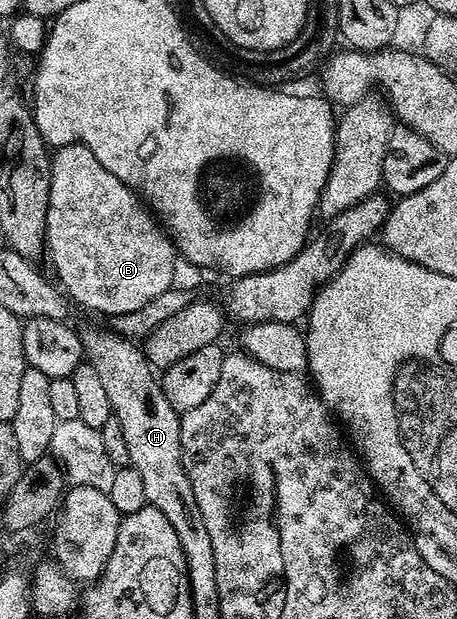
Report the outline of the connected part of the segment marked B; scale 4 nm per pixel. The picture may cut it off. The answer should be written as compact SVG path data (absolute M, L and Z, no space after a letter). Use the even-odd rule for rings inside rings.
M62 143L62 148L51 156L51 194L45 223L45 252L57 271L56 279L60 287L74 305L82 304L93 312L105 312L106 317L127 314L127 310L136 310L138 306L151 302L151 298L159 298L163 290L172 288L171 274L175 271L179 253L156 215L132 188L119 182L111 170L103 167L86 144L69 143L73 144Z

